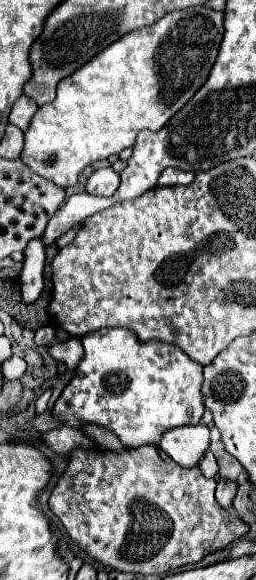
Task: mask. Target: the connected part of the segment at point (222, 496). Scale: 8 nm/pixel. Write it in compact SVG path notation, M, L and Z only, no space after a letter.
M223 477L217 481L215 497L217 497L217 501L219 501L225 509L231 505L235 493L237 493L237 483L235 483L235 481L231 481L231 479L223 479Z

